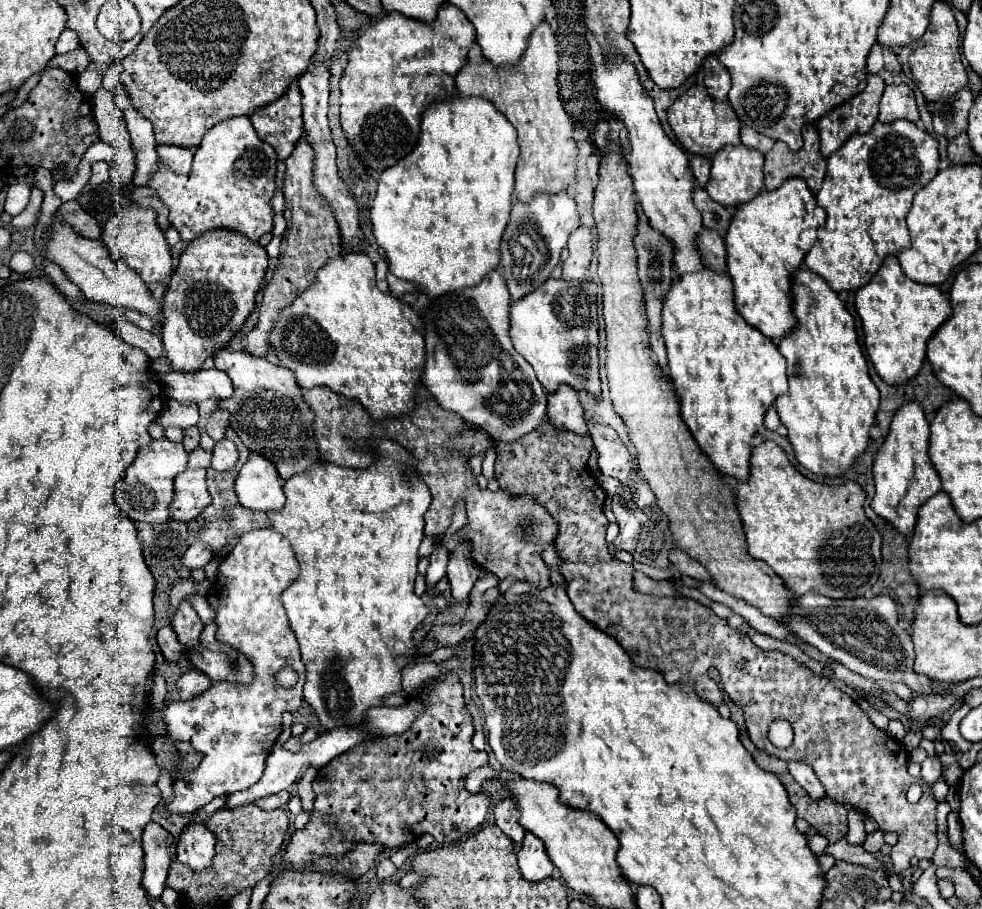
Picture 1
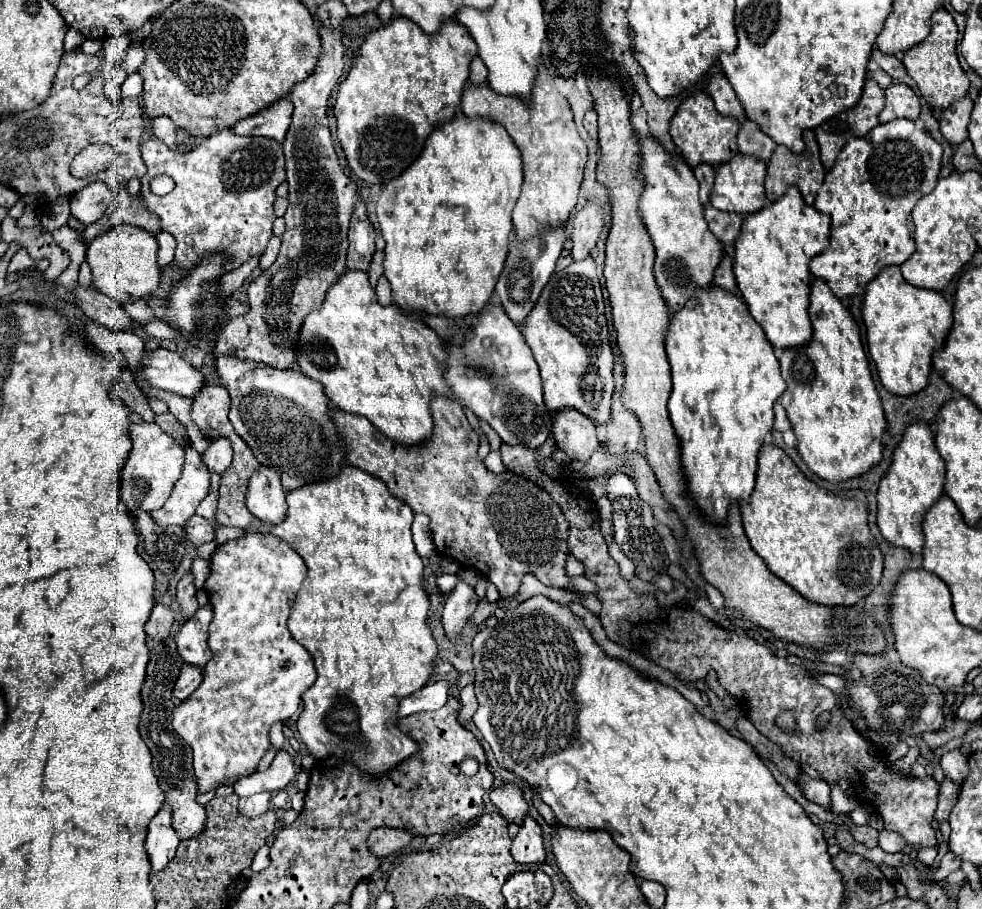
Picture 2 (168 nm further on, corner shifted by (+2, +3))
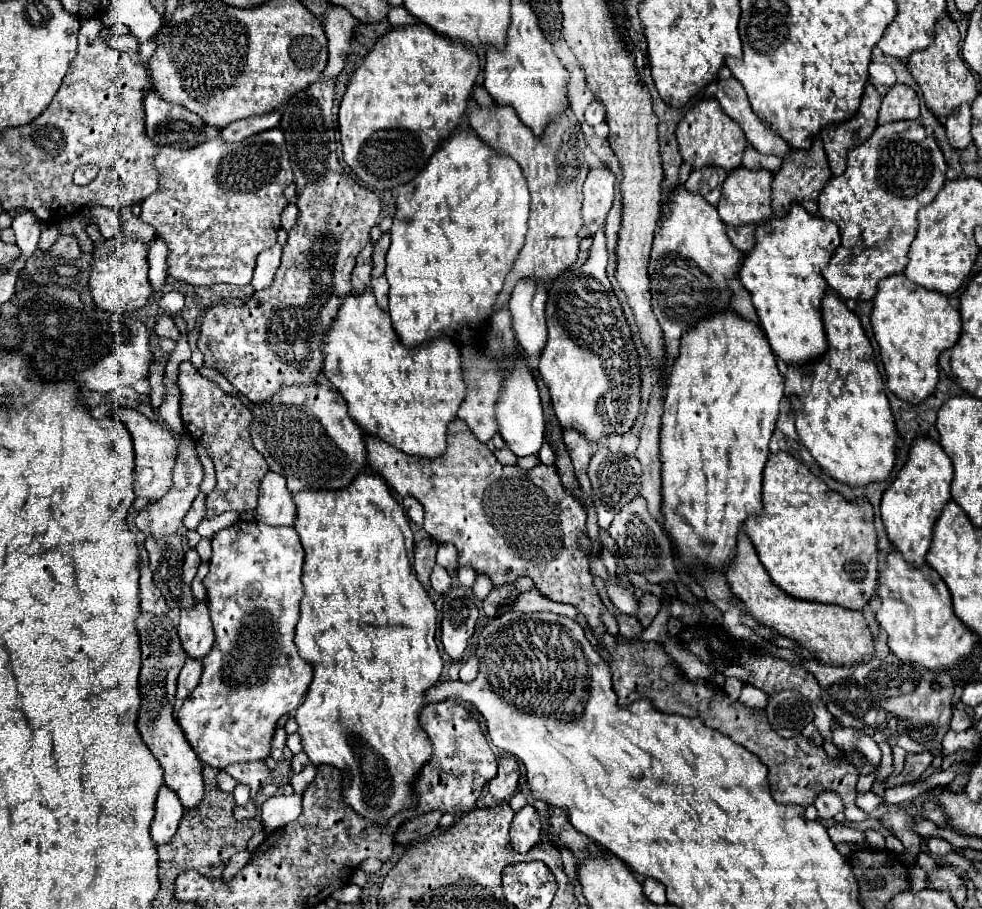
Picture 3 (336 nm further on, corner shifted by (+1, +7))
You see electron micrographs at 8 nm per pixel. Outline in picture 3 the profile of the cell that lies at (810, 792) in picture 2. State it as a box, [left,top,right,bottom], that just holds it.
[815,791,845,819]

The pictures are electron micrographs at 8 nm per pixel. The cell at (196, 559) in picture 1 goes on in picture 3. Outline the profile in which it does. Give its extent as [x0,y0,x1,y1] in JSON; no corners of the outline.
[183,493,205,531]

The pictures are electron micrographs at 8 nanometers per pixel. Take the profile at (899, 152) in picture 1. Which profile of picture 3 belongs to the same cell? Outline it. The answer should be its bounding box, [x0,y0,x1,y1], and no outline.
[817,119,947,301]

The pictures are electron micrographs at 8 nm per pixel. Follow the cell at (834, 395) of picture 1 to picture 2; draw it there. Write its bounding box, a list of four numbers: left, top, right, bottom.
[780,279,886,483]

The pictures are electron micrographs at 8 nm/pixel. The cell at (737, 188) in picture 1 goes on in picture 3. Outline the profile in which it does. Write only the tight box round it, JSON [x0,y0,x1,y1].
[719,167,773,225]

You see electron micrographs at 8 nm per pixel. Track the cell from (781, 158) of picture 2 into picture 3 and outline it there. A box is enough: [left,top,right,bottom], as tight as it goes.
[771,137,831,217]

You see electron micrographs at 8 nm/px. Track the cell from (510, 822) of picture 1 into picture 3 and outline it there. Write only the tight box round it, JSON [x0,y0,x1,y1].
[489,757,519,801]

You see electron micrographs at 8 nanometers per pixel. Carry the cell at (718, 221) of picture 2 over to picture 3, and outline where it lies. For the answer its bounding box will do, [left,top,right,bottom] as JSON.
[727,223,757,253]

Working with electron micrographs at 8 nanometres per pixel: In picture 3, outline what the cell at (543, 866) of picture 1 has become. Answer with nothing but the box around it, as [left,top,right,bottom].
[511,805,541,853]

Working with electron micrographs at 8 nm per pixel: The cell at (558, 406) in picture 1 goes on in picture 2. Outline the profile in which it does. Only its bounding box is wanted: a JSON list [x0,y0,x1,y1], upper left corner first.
[552,411,598,461]

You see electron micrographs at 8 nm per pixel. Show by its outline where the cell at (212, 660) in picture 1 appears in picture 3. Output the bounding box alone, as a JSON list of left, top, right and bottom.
[177,601,215,659]

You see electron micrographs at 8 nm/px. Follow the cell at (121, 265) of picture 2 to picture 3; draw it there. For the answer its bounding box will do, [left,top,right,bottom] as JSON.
[89,239,153,313]

